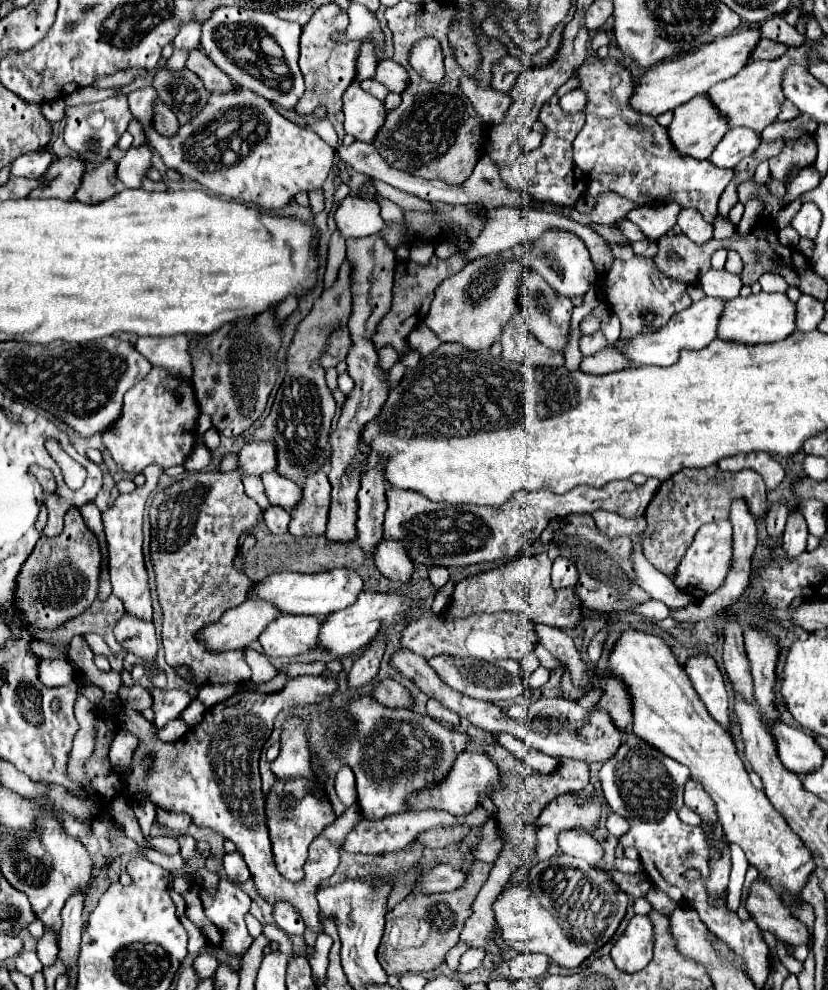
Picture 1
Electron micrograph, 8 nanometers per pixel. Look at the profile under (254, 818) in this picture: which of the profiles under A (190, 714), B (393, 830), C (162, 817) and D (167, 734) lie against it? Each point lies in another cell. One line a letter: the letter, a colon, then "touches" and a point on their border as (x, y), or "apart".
A: touches (200, 720)
B: touches (347, 834)
C: touches (177, 812)
D: touches (169, 741)

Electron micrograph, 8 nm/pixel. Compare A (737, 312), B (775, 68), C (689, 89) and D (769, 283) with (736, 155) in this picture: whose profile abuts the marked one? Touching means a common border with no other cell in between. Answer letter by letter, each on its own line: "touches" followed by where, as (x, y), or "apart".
A: apart
B: touches (747, 128)
C: apart
D: apart

